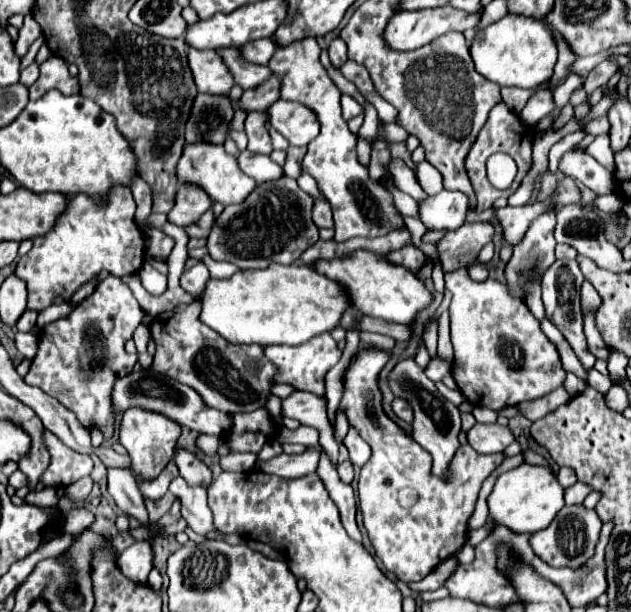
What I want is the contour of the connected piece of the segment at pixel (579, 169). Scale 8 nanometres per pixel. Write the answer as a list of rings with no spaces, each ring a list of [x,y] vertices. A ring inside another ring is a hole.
[[[568,151],[560,161],[560,171],[570,177],[576,177],[580,183],[590,187],[596,195],[614,193],[614,175],[606,171],[598,161],[594,161],[588,153]]]

